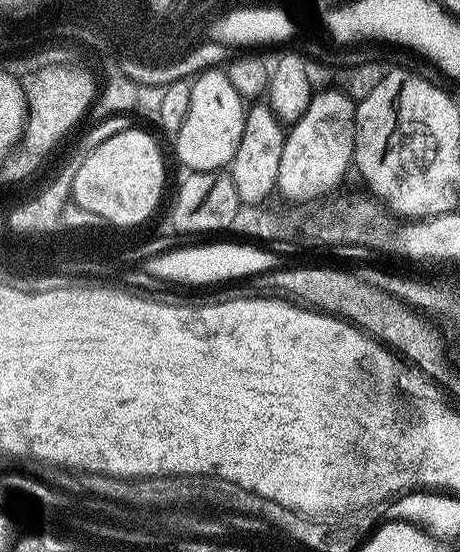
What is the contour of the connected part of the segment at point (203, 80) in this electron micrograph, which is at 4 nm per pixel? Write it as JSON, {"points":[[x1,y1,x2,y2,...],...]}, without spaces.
{"points":[[204,68,190,86,188,113,173,137,175,153,184,170,197,173,226,170,233,155,237,155,237,143,241,143,245,131,245,99,237,93,222,68]]}

